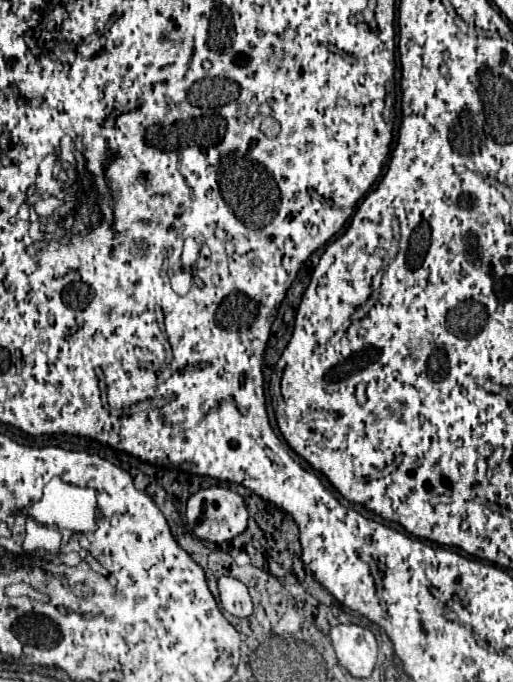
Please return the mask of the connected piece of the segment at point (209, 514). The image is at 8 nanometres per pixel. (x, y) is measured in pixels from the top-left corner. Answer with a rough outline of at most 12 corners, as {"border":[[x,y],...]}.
{"border":[[228,487],[186,503],[198,539],[222,543],[244,533],[248,507]]}

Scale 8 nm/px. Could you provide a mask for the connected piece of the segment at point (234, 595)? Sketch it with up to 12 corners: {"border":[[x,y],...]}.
{"border":[[218,579],[220,601],[236,617],[252,615],[248,587]]}

